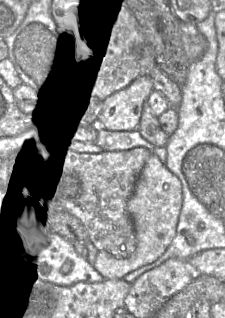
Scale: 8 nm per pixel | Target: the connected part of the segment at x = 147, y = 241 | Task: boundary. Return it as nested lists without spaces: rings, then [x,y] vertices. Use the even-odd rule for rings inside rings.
[[[151,153],[127,202],[127,210],[136,235],[136,249],[127,258],[116,258],[106,251],[99,251],[93,265],[94,269],[104,279],[123,279],[128,273],[157,260],[166,251],[176,235],[182,202],[180,179],[155,154]]]

